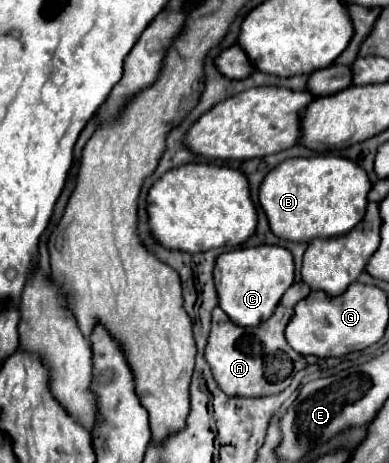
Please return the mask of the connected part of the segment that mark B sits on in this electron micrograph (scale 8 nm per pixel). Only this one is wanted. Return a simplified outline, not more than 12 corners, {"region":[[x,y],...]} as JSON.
{"region":[[291,158],[259,202],[277,238],[311,242],[365,216],[367,172]]}

